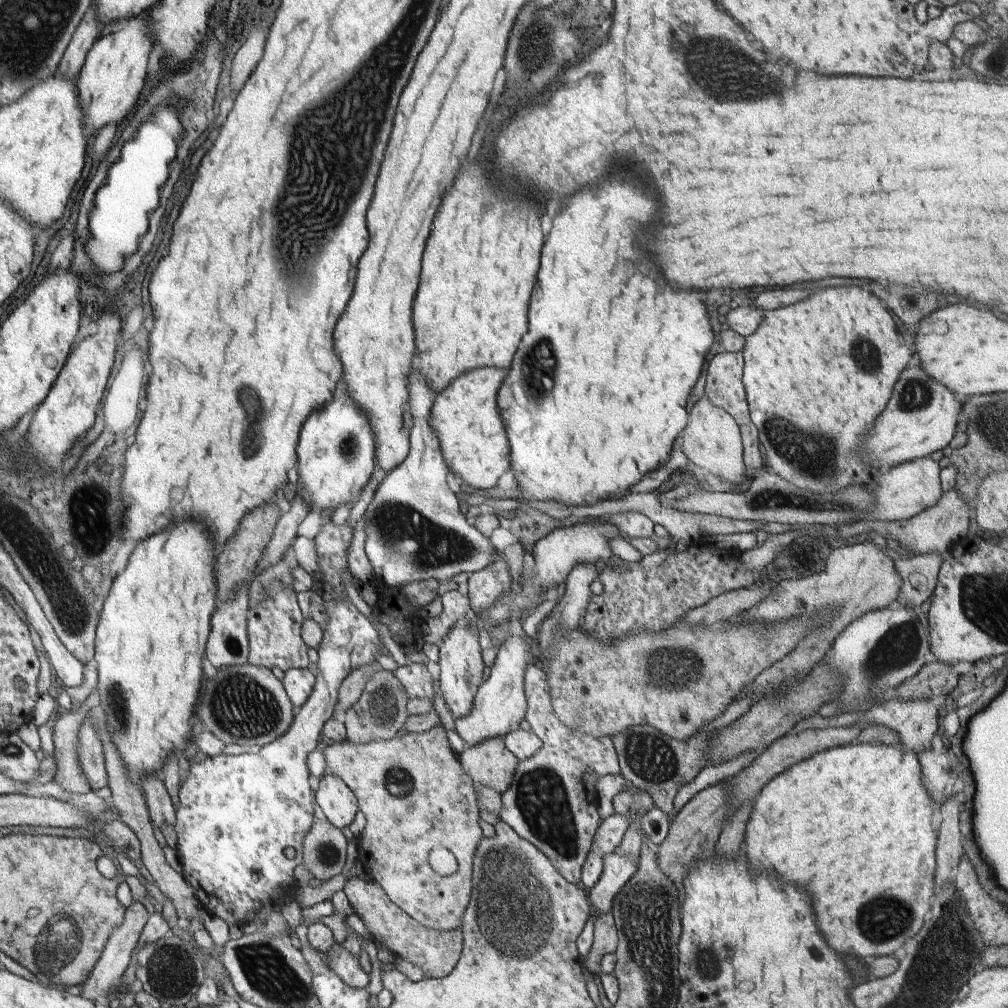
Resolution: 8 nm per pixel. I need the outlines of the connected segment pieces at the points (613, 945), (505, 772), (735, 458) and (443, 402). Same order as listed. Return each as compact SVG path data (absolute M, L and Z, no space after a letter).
M611 912L600 914L594 922L594 942L588 956L586 968L593 974L600 974L601 959L617 950L617 929Z
M502 737L488 738L457 755L464 773L475 784L490 786L500 794L510 787L519 760L506 748Z
M706 394L692 406L688 424L680 432L680 437L683 444L682 451L690 463L729 483L736 485L747 483L748 476L746 476L739 426L724 408L712 404L712 401L706 398Z
M474 368L460 376L456 376L444 390L437 394L430 410L430 426L436 430L442 457L448 462L449 472L462 479L463 484L476 490L486 490L497 486L499 478L512 468L510 450L508 450L508 436L502 424L500 408L498 408L498 390L508 374L509 368Z

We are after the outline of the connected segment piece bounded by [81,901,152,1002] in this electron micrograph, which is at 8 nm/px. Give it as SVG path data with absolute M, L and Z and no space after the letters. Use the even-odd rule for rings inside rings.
M134 901L131 906L126 908L126 915L124 916L123 924L118 924L115 931L112 932L107 945L104 948L103 955L100 956L99 963L95 965L94 971L89 978L83 983L84 990L82 990L82 997L87 997L88 1000L107 1001L110 998L110 988L113 988L126 973L128 966L130 966L138 944L140 936L145 928L146 922L150 916L151 906L145 902Z

